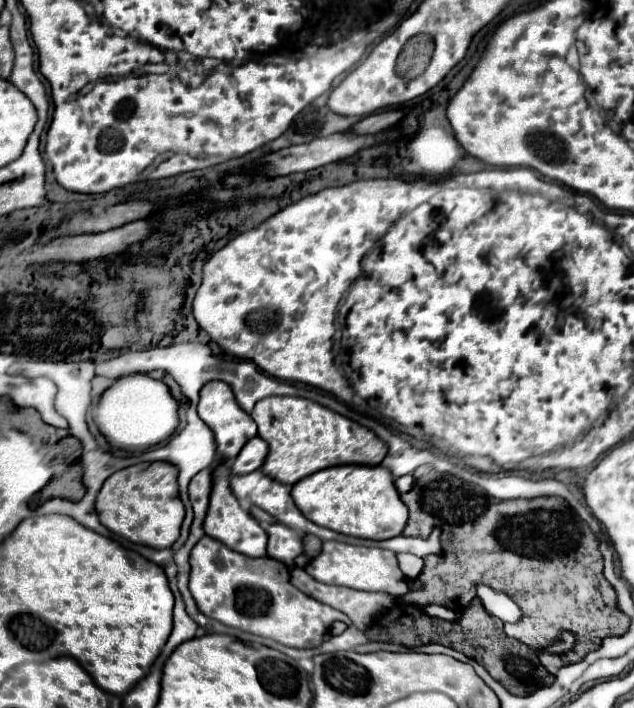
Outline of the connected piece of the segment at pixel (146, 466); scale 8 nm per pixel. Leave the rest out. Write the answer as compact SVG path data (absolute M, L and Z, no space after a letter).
M144 462L112 474L96 500L102 526L110 532L150 548L170 548L184 520L184 504L178 496L178 468L166 462Z

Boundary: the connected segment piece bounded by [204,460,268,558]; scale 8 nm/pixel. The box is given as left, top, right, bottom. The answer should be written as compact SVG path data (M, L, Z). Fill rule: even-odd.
M220 460L220 464L214 470L214 484L212 484L212 492L210 492L210 506L206 512L206 520L204 520L204 530L208 536L224 542L228 548L250 556L250 558L260 558L266 556L266 542L268 542L268 534L266 530L252 518L250 512L242 510L236 496L230 492L230 466L226 464L226 460Z

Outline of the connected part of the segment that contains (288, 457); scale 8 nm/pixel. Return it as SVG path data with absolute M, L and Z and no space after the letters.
M272 396L260 400L252 414L258 424L258 436L268 442L268 456L262 464L262 472L280 484L296 484L298 480L340 464L364 464L378 466L388 448L368 428L318 406L312 400L292 396Z

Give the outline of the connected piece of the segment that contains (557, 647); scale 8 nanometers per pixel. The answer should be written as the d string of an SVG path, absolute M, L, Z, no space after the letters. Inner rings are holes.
M562 632L560 640L550 646L550 652L568 652L568 650L572 650L572 646L574 646L574 634Z

